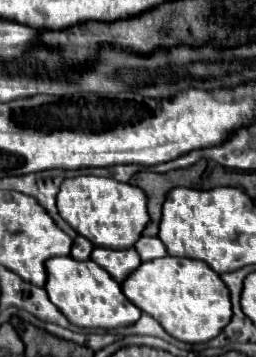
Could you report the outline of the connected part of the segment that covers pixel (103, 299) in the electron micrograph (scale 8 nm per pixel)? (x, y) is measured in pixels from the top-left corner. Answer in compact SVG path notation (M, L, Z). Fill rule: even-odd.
M53 257L47 261L47 285L51 303L77 327L85 329L117 329L135 323L141 309L135 307L121 291L119 283L107 275L95 261L75 261L73 257Z

